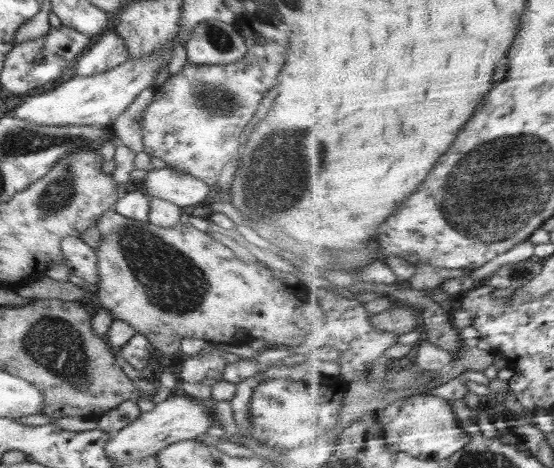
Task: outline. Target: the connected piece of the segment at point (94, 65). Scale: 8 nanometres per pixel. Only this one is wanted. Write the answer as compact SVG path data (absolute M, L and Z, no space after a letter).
M105 30L101 38L75 60L76 77L85 78L114 69L129 59L129 49L117 31Z

